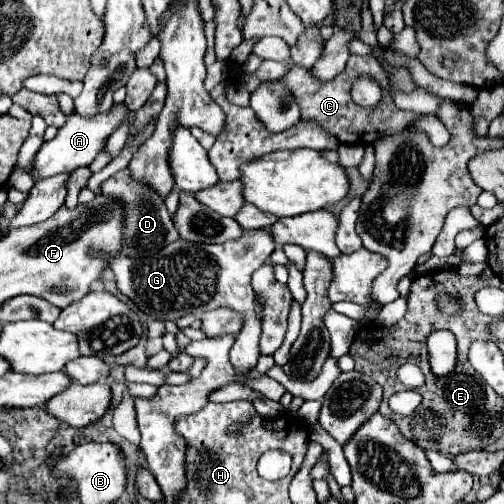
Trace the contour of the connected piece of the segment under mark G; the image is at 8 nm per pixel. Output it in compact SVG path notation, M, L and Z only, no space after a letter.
M249 230L245 232L239 240L227 240L225 244L195 244L195 242L185 242L185 240L175 240L169 246L165 246L161 252L141 258L141 260L133 260L133 258L125 258L125 256L107 256L103 252L93 252L97 256L101 256L107 266L113 270L115 274L115 284L117 290L121 294L125 294L129 300L133 300L137 304L137 308L141 312L145 312L147 316L155 318L155 320L173 320L177 322L181 316L193 314L193 316L201 316L207 310L217 310L217 308L231 308L235 312L239 312L243 316L243 328L239 330L239 334L235 336L235 344L231 346L231 362L233 366L237 366L237 370L253 370L259 358L259 336L261 336L261 320L255 314L255 294L251 288L251 276L257 268L261 268L261 264L267 262L267 258L271 256L271 252L277 248L275 238L271 236L269 230Z

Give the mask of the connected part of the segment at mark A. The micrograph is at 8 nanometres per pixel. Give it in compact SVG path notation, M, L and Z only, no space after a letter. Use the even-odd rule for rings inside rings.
M123 104L113 106L109 114L97 114L95 118L81 118L81 116L71 116L67 120L67 124L63 128L59 128L57 136L49 142L43 142L43 146L39 148L39 152L35 154L35 160L31 164L31 178L35 180L43 180L43 178L51 178L55 174L65 174L71 170L77 170L79 166L87 166L91 164L97 154L105 148L105 140L117 130L117 126L123 122L127 114L127 108Z

